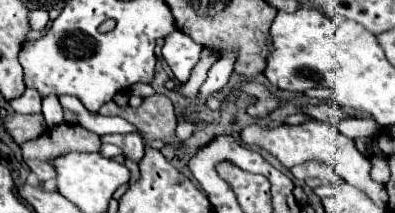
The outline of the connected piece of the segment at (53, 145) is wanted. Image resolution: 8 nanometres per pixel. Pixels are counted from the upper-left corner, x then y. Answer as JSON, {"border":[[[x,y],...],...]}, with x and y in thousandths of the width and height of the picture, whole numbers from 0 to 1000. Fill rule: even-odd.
{"border":[[[142,596],[122,606],[96,653],[81,653],[56,681],[56,737],[71,765],[71,784],[106,840],[137,840],[142,803],[132,756],[177,709],[248,709],[253,700],[253,643],[223,606],[208,596]]]}

